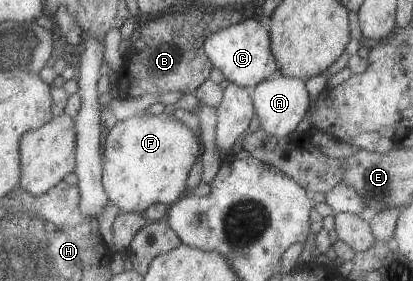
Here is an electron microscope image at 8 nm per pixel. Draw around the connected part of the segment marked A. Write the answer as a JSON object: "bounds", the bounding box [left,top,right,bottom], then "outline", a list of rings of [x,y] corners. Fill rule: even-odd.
{"bounds":[251,74,311,137],"outline":[[[276,74],[266,81],[261,81],[251,95],[256,114],[261,122],[260,129],[273,137],[287,137],[289,133],[296,131],[299,122],[306,116],[311,105],[309,91],[305,81]]]}

